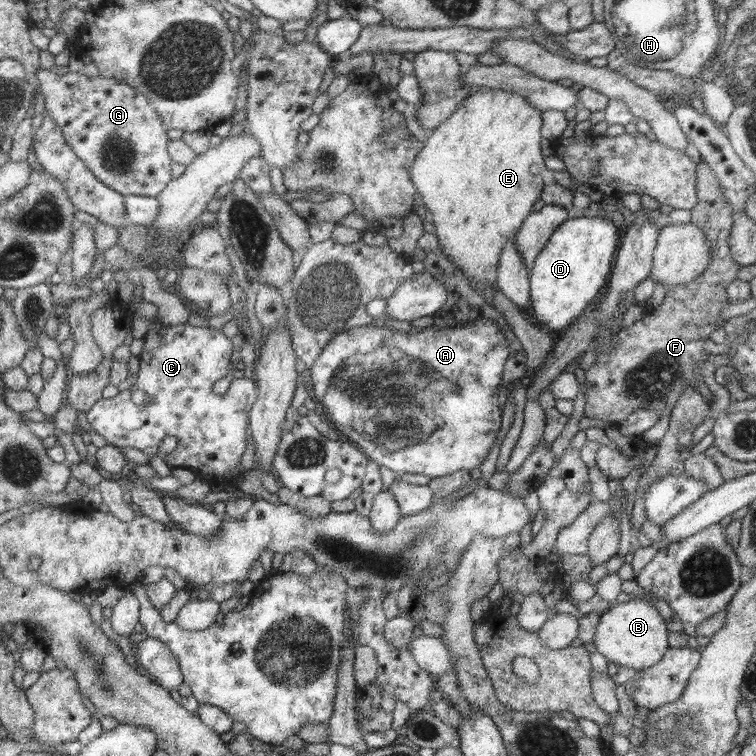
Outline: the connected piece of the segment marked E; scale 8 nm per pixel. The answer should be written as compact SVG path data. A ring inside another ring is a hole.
M474 88L468 93L465 102L455 110L453 116L439 124L436 129L429 131L428 139L425 140L426 146L418 153L417 160L410 169L410 178L423 198L428 218L433 221L436 228L435 234L443 256L465 275L469 283L480 283L482 287L496 288L491 306L504 315L510 329L526 351L527 366L523 379L525 382L536 370L540 370L539 366L555 345L554 340L548 330L538 326L529 317L528 312L502 294L502 290L496 286L496 275L502 250L528 220L526 216L532 212L532 206L540 198L544 186L540 172L544 172L546 166L540 148L542 140L540 126L542 126L540 110L521 96L509 90Z

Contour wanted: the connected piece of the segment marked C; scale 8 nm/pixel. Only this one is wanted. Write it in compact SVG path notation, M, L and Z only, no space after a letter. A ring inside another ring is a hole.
M152 320L148 324L145 336L143 336L143 349L139 354L140 372L135 386L130 390L124 390L114 398L101 398L87 412L87 420L98 434L102 434L108 444L119 449L134 448L147 454L149 457L156 454L158 445L166 436L176 436L177 446L164 456L171 467L187 468L198 478L206 481L210 486L214 484L225 486L234 483L240 475L236 477L240 470L240 456L246 450L248 444L248 402L250 408L257 400L257 384L251 380L250 375L244 378L232 378L229 390L224 396L214 394L212 386L216 380L224 380L228 376L228 364L232 356L232 340L226 338L220 330L214 328L199 328L182 324L178 326L164 326L157 320ZM134 390L141 390L149 397L147 403L136 405L131 397Z

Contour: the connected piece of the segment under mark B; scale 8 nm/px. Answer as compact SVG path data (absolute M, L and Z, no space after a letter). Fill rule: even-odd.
M631 599L624 603L614 603L610 610L601 615L593 644L608 662L619 667L642 670L657 665L662 660L664 652L669 650L669 638L666 636L669 636L668 628L658 610L646 601Z

